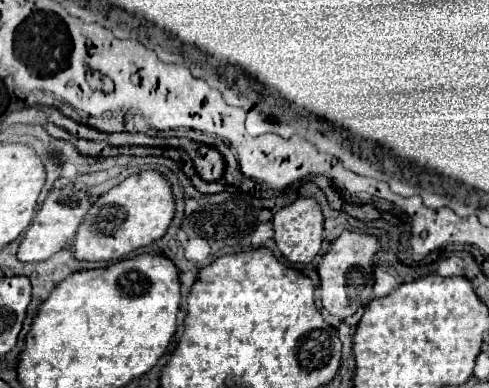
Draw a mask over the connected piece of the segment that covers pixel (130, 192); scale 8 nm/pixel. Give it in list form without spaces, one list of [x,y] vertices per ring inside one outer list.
[[[146,170],[134,174],[102,194],[86,212],[72,242],[72,256],[88,262],[116,262],[122,256],[144,248],[160,240],[174,218],[174,198],[170,182],[154,172]]]

